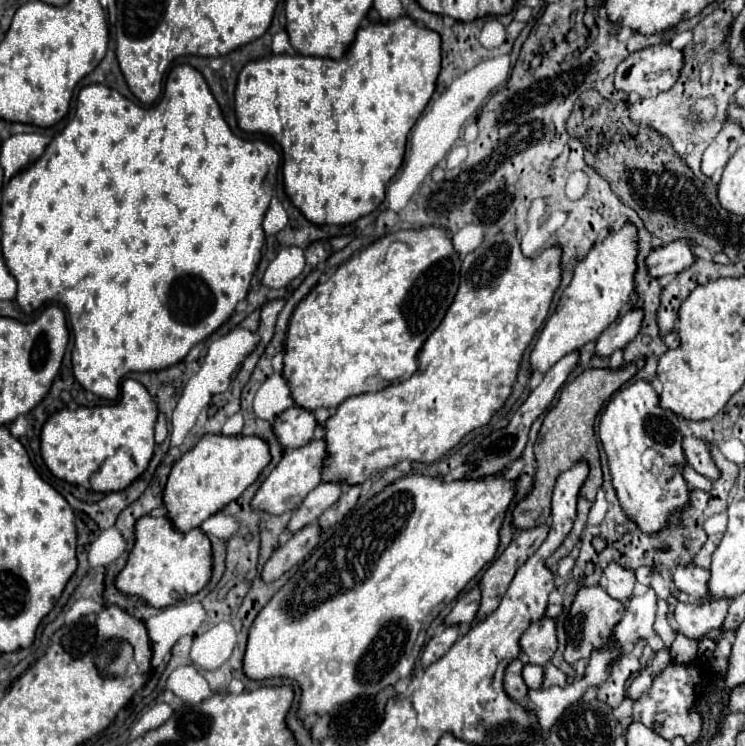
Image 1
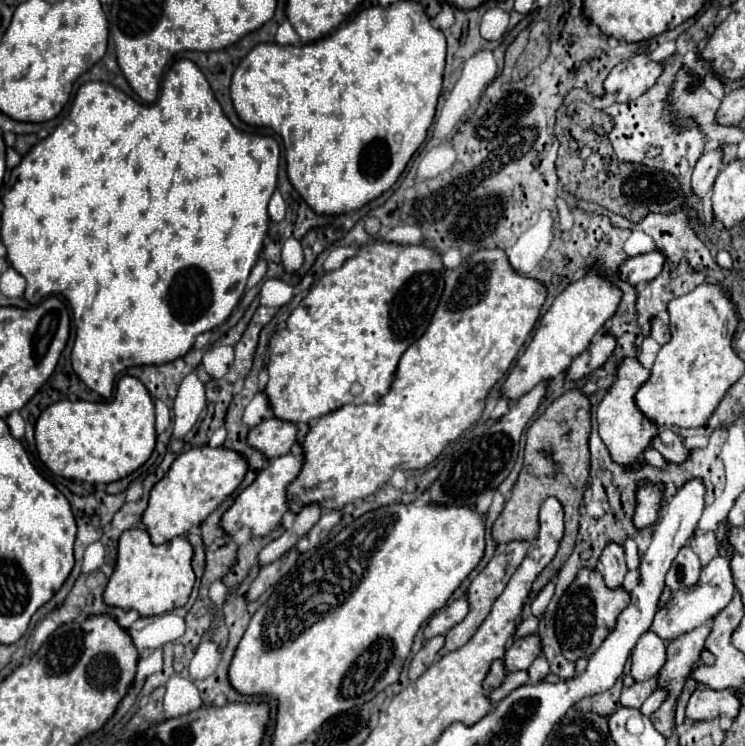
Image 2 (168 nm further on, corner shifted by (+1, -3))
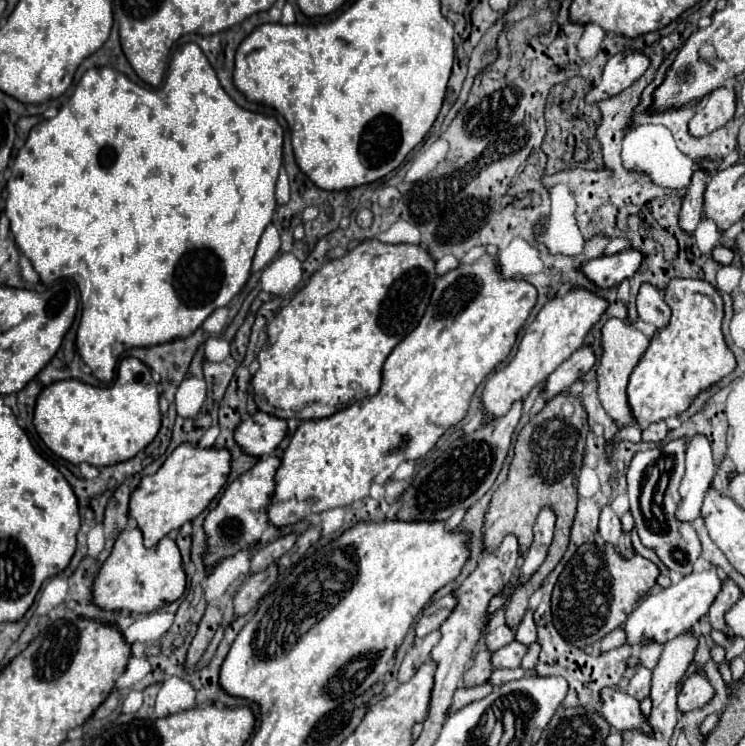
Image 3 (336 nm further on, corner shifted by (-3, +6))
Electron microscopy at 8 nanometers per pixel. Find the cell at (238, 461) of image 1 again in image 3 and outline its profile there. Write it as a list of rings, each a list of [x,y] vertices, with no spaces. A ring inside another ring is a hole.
[[[184,442],[166,458],[156,474],[144,476],[140,486],[130,496],[130,518],[138,522],[146,548],[152,548],[160,538],[202,514],[224,488],[228,474],[230,452],[226,452],[226,448],[198,448]]]

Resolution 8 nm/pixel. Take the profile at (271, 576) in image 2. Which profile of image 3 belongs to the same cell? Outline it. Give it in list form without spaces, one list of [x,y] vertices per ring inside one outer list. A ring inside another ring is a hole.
[[[276,562],[270,564],[262,572],[250,574],[234,596],[234,616],[244,616],[250,608],[254,608],[268,592],[268,588],[274,584],[276,576],[278,576],[278,564]]]

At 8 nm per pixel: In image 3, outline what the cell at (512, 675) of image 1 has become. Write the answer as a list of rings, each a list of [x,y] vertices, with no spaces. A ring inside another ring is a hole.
[[[486,648],[476,650],[474,660],[472,660],[472,668],[464,674],[466,686],[478,686],[478,684],[484,684],[490,680],[492,672],[494,672],[494,666],[490,664],[490,656],[492,656],[492,652]]]

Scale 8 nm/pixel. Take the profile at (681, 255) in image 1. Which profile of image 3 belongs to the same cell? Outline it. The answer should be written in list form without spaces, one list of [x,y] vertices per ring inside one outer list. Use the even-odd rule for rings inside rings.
[[[636,248],[618,252],[614,256],[602,256],[596,260],[588,260],[582,266],[582,272],[600,288],[610,288],[614,284],[620,284],[622,280],[634,276],[634,272],[640,268],[644,256]]]

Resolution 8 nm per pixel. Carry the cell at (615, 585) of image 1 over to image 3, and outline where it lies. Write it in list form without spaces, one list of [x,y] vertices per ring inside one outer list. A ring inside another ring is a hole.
[[[606,506],[600,514],[598,532],[604,538],[604,542],[614,544],[614,548],[618,548],[618,542],[620,542],[620,536],[622,536],[622,526],[620,526],[620,518],[612,512],[610,506]]]

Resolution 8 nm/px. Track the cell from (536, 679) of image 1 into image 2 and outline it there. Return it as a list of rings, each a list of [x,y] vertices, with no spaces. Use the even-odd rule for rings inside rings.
[[[522,671],[522,673],[508,673],[506,679],[502,681],[500,687],[496,687],[488,697],[492,703],[498,703],[502,697],[506,697],[508,693],[512,693],[516,687],[528,683],[528,671]]]

